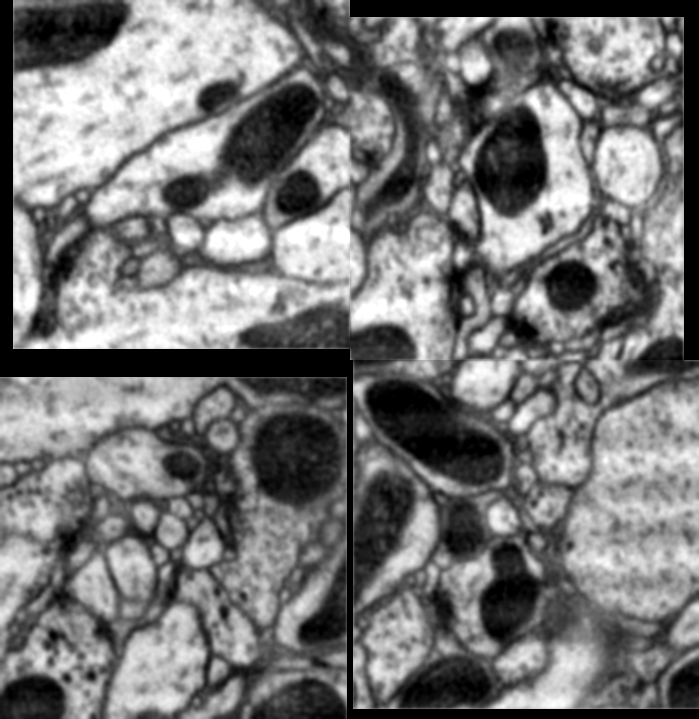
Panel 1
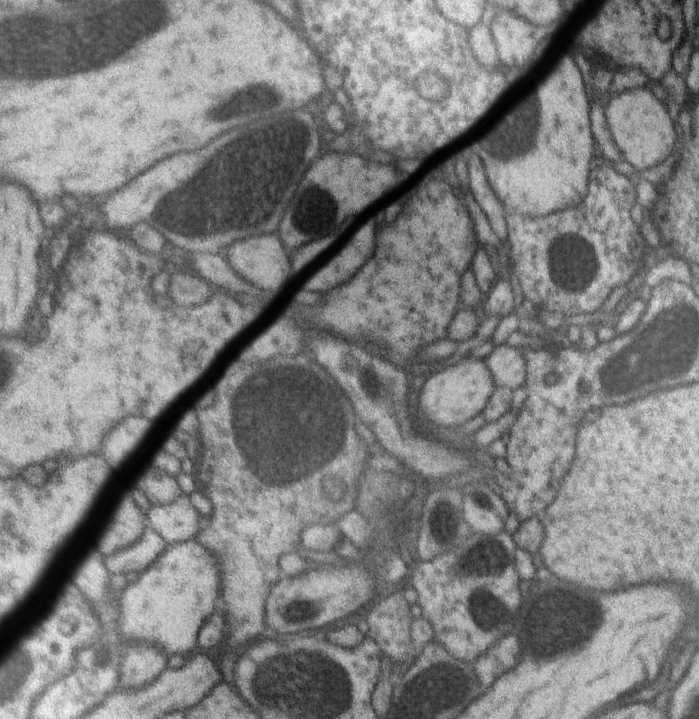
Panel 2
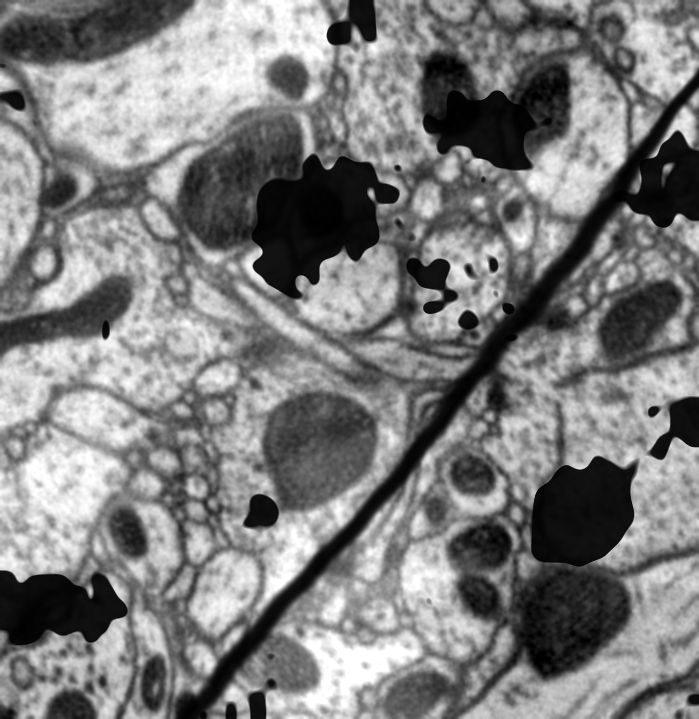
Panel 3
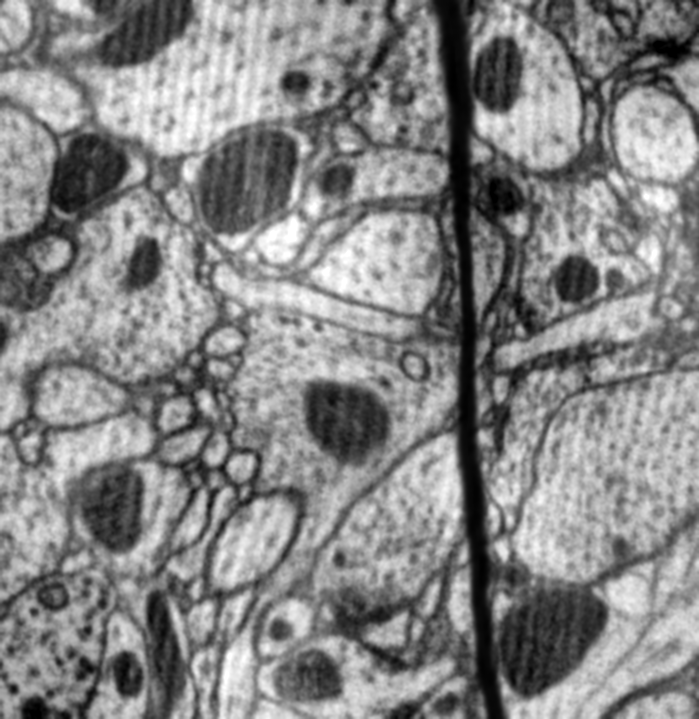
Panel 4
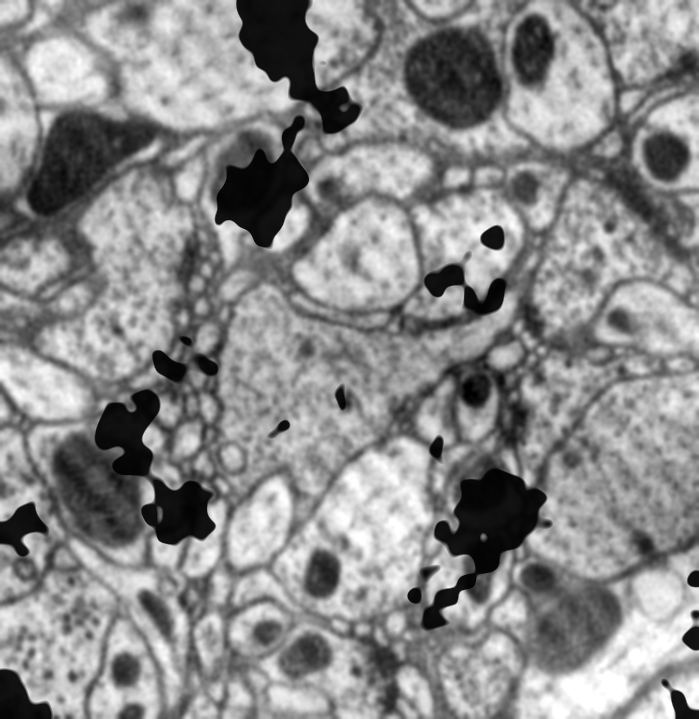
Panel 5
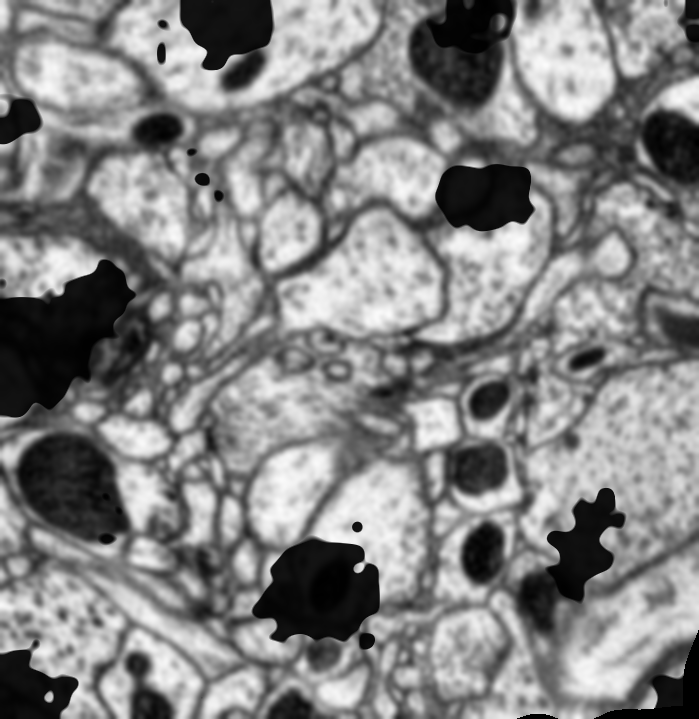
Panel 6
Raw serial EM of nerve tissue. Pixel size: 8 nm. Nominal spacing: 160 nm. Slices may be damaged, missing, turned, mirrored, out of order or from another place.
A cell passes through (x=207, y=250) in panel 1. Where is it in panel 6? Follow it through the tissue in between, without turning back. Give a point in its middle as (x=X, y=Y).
(x=293, y=229)

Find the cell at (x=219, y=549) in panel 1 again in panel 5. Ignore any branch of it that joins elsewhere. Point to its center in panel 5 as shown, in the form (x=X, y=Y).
(x=167, y=549)

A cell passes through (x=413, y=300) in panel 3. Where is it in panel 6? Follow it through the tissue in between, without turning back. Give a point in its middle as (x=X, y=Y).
(x=495, y=260)

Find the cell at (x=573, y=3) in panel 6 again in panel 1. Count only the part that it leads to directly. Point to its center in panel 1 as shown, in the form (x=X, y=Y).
(x=533, y=186)

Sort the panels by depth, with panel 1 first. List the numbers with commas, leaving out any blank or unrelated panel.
1, 2, 3, 4, 5, 6

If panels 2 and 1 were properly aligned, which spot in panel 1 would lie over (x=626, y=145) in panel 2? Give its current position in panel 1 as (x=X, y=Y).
(x=627, y=178)

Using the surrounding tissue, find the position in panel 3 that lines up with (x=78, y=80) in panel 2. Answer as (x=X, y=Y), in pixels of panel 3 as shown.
(x=78, y=73)

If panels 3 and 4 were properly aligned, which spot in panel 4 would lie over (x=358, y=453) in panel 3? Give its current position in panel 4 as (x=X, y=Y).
(x=393, y=444)

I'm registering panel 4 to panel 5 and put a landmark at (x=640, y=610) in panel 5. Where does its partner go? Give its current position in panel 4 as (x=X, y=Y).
(x=620, y=615)

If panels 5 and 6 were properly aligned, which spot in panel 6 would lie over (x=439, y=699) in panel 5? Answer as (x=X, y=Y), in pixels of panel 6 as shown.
(x=434, y=686)

